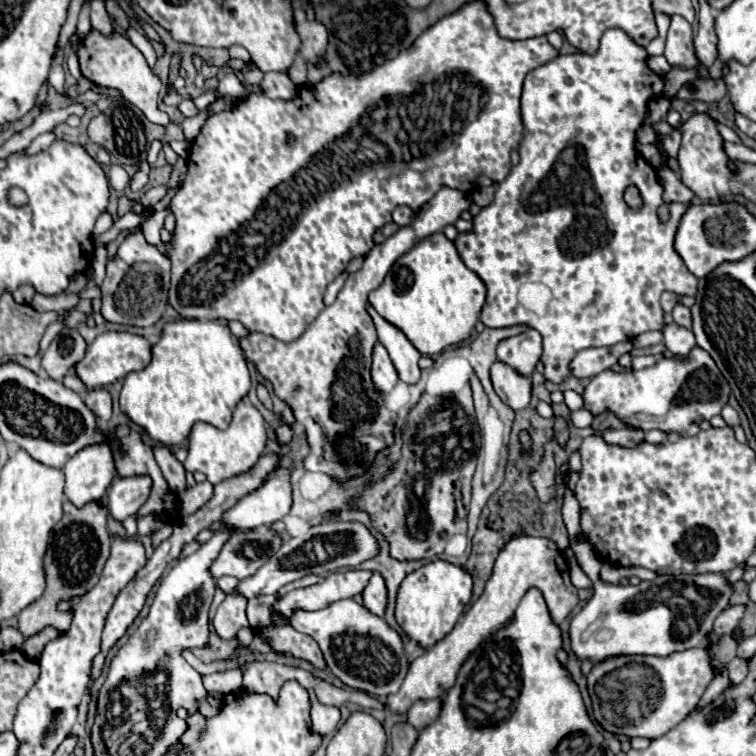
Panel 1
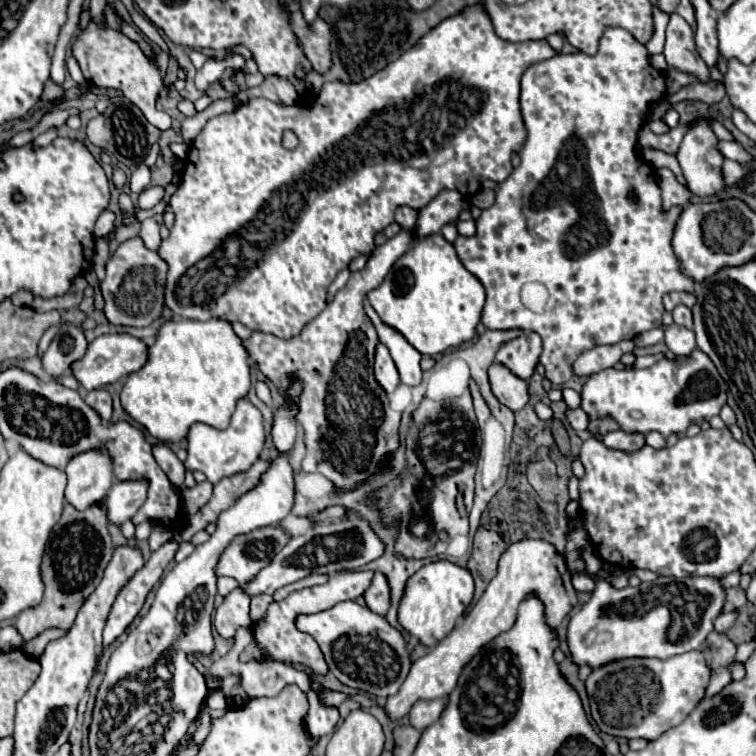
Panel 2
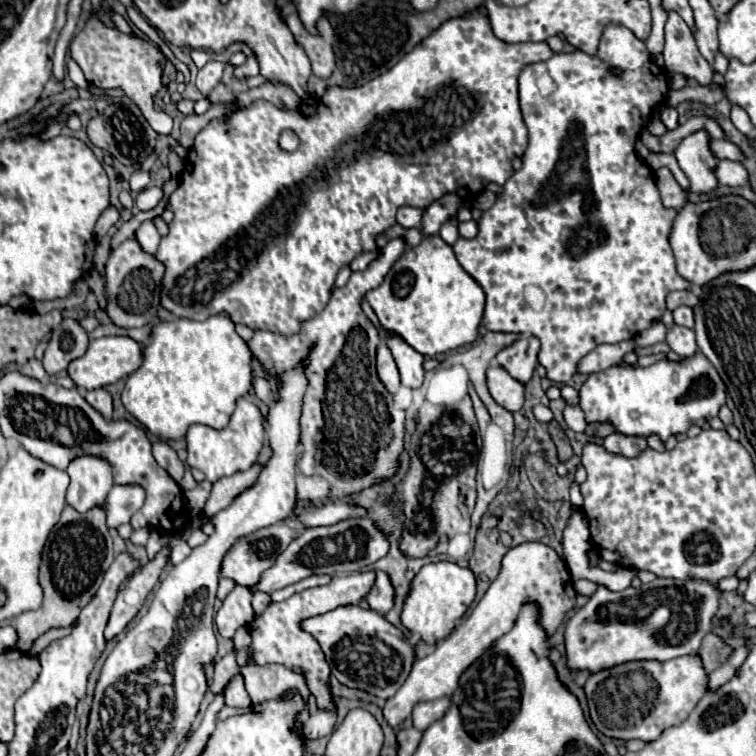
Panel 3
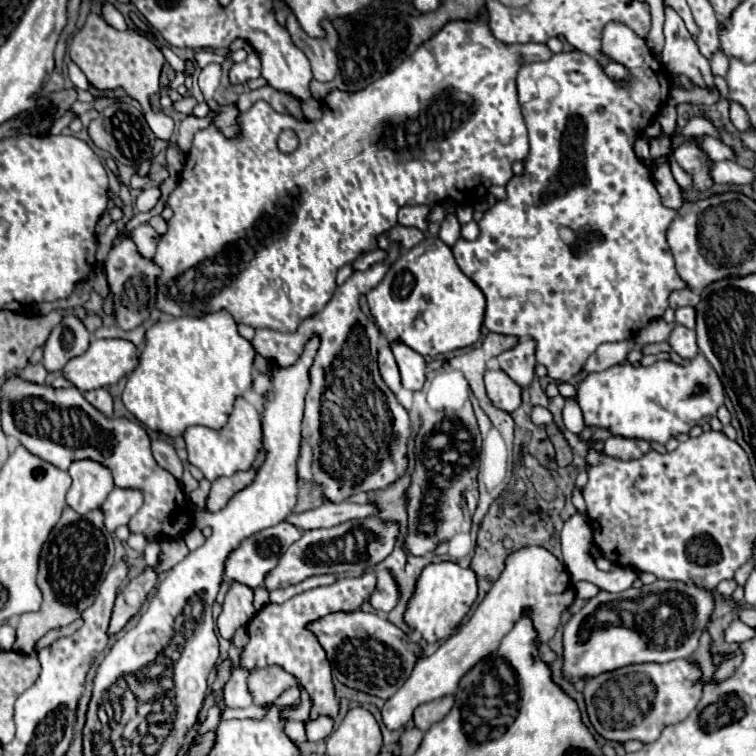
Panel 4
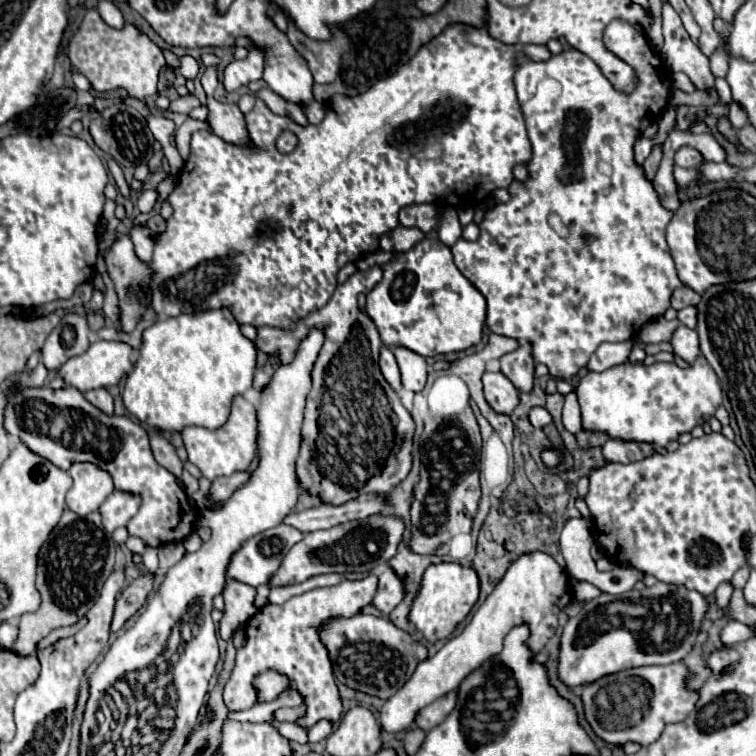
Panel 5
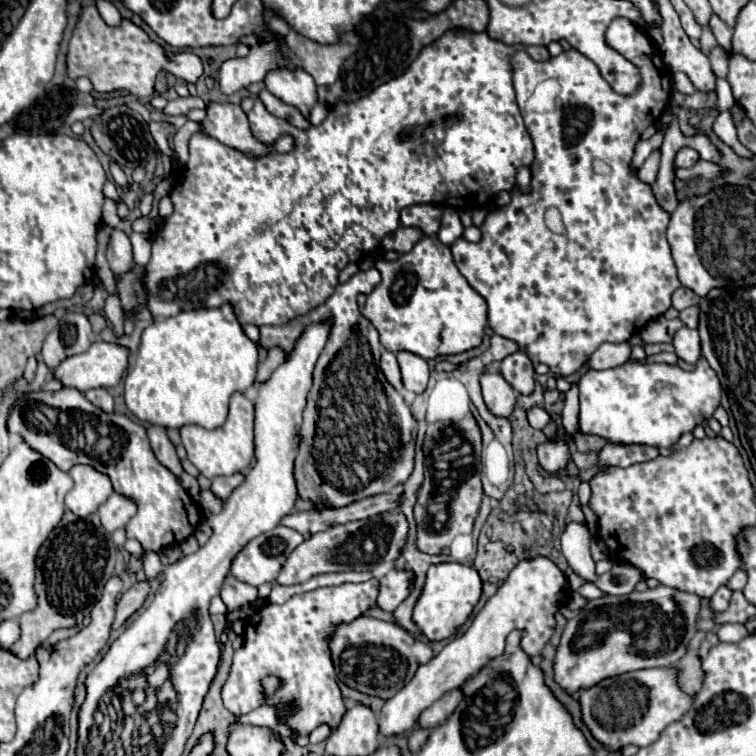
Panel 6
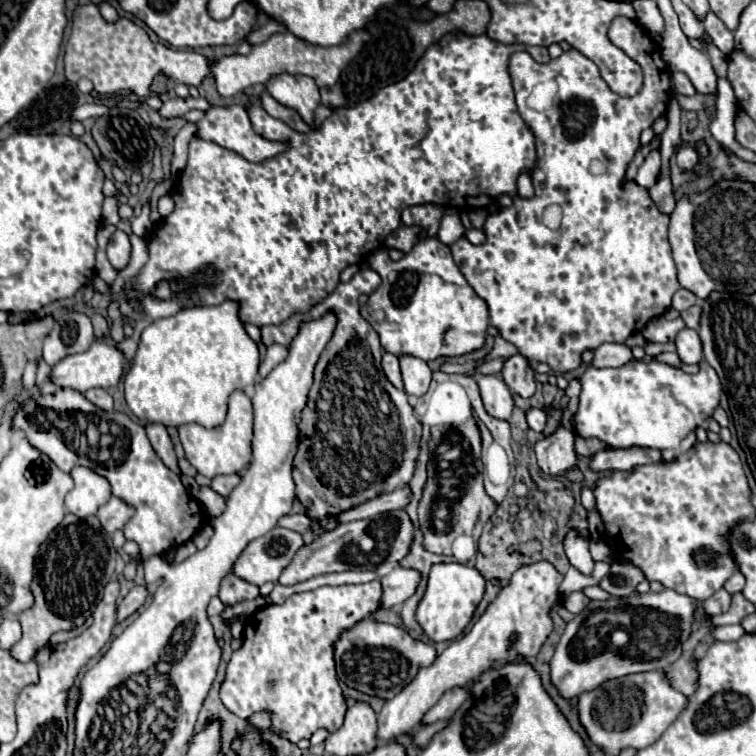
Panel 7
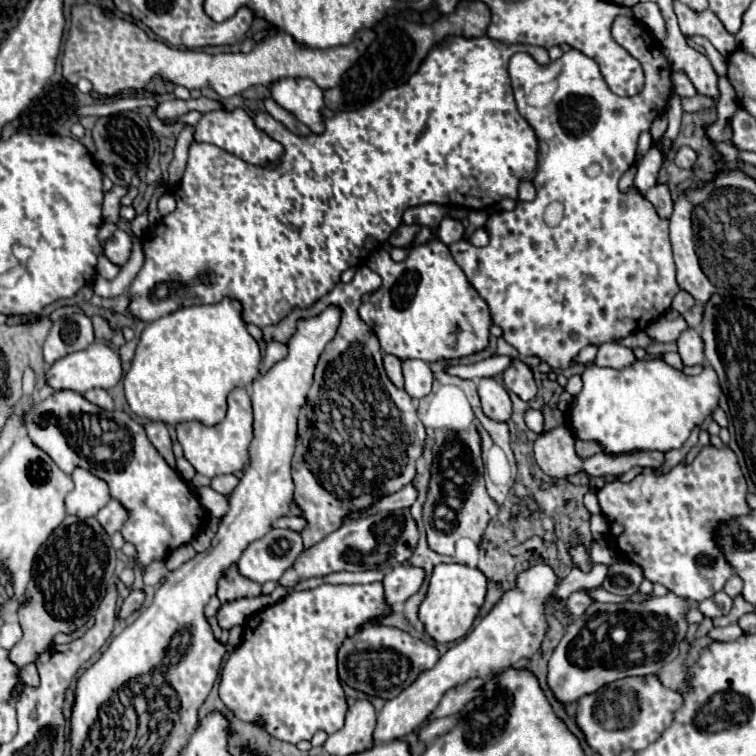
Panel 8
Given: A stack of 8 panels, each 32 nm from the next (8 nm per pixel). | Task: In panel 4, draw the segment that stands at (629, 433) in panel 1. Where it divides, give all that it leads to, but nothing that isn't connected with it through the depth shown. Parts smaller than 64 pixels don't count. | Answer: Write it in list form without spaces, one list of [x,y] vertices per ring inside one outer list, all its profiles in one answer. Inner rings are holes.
[[[610,436],[604,444],[604,454],[612,456],[616,460],[636,460],[652,450],[650,442],[646,440],[628,440],[620,436]]]

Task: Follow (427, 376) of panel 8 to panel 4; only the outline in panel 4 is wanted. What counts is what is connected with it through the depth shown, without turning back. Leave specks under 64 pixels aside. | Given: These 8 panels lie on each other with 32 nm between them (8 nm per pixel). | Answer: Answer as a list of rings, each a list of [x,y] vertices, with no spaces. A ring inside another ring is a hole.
[[[400,342],[390,344],[390,348],[402,374],[402,386],[408,390],[422,390],[426,382],[426,360],[418,352]]]

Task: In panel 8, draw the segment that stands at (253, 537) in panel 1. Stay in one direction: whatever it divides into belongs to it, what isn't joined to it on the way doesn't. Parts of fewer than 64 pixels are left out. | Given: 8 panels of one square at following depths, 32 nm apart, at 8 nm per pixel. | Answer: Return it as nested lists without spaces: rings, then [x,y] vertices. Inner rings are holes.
[[[270,530],[260,540],[254,540],[240,556],[240,574],[264,584],[268,580],[278,582],[280,576],[292,568],[296,556],[304,550],[302,536],[292,530]]]

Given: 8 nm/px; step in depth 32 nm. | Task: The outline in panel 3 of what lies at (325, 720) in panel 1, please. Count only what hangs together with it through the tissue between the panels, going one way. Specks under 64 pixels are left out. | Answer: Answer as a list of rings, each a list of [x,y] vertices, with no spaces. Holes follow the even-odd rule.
[[[312,694],[309,695],[310,718],[304,724],[304,734],[308,740],[318,740],[324,736],[330,736],[336,726],[336,716],[328,711],[318,710],[316,701]]]

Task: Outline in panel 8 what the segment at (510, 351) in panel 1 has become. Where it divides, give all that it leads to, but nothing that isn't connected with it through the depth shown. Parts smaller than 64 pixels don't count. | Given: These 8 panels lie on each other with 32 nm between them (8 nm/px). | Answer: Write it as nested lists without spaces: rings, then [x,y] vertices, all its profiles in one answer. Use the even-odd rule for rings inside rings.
[[[514,360],[512,366],[508,370],[504,370],[502,378],[504,378],[504,386],[510,392],[518,394],[520,400],[528,402],[536,396],[536,382],[534,382],[532,370],[526,364],[522,364],[520,360]]]

